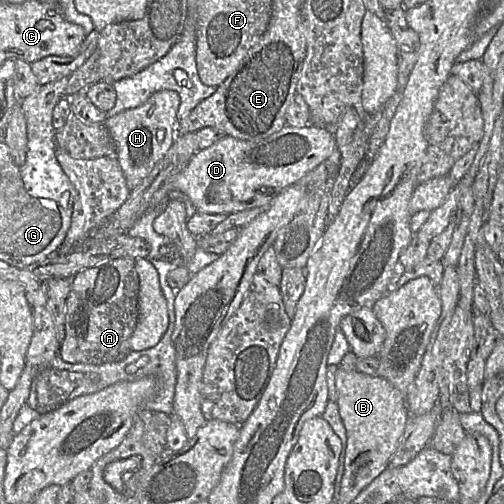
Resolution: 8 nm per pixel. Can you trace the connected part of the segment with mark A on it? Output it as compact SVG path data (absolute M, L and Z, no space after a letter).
M117 258L113 259L91 268L84 269L78 272L70 280L71 290L69 296L66 300L65 308L65 321L64 321L64 336L60 343L58 356L69 363L84 363L84 364L104 364L109 362L120 361L130 354L130 339L136 327L138 316L139 316L139 277L135 269L135 259L134 258Z

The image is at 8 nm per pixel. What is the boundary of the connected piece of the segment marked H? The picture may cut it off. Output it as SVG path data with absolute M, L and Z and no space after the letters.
M161 90L152 94L141 106L124 110L104 122L115 144L115 156L130 191L138 187L154 166L166 155L177 137L179 94Z

